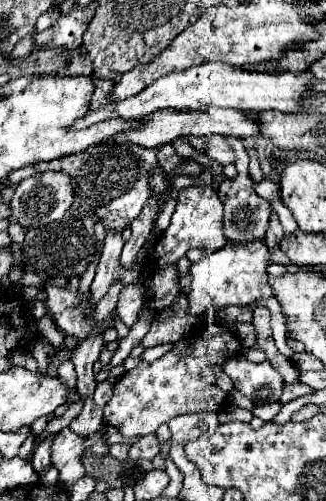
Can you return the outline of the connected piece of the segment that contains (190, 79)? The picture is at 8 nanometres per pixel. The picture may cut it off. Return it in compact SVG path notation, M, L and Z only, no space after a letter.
M211 61L203 63L185 71L175 71L159 77L153 85L143 89L141 93L123 99L123 101L113 101L103 109L89 111L87 117L77 119L75 129L89 127L97 121L105 119L141 119L153 111L159 109L175 109L175 111L203 111L209 107L225 107L225 109L247 109L247 111L263 111L263 109L277 109L277 111L297 111L299 103L303 101L303 95L309 93L307 89L307 79L309 71L305 73L257 73L257 71L245 71L231 67L227 63Z

